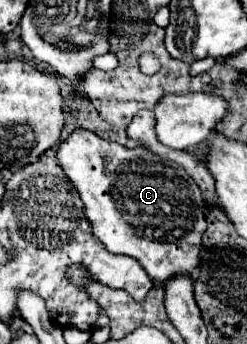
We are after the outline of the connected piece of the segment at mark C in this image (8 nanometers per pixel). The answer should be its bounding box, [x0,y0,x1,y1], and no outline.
[57,130,207,282]

